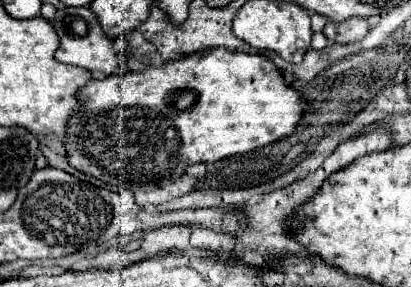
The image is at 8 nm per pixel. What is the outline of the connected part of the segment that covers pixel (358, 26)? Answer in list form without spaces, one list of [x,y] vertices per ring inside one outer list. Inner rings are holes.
[[[351,18],[349,22],[327,22],[323,34],[331,40],[331,42],[337,42],[337,44],[355,44],[359,40],[365,38],[365,34],[369,32],[369,24],[365,18]]]

